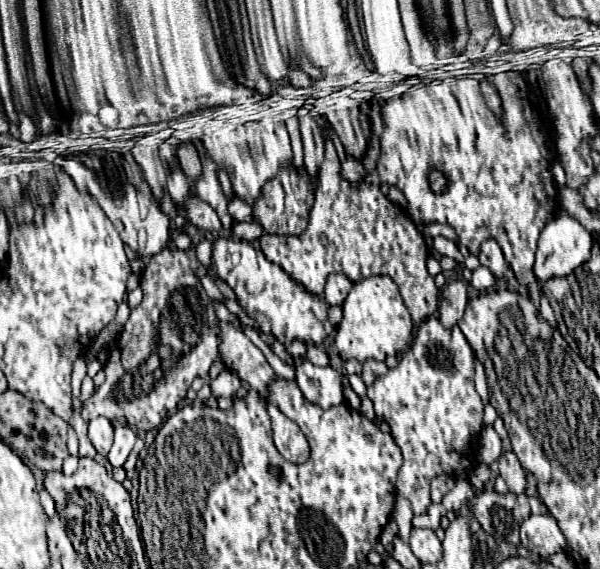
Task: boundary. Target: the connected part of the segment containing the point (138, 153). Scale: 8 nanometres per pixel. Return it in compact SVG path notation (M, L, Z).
M167 128L163 132L157 132L157 134L147 134L147 136L139 138L135 142L135 146L131 148L131 156L139 164L139 168L143 172L143 178L151 186L151 192L157 198L157 202L161 202L161 198L163 198L165 182L167 182L165 172L163 172L163 166L161 166L161 160L159 160L159 154L157 154L157 148L171 134L173 134L171 128Z

